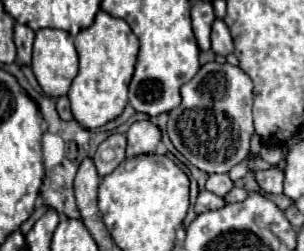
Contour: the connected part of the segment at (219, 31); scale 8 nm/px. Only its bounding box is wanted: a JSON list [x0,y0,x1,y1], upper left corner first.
[212,19,234,57]

